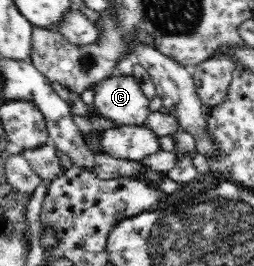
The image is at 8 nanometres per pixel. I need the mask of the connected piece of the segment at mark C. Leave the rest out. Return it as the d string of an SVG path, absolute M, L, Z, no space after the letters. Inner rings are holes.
M120 71L107 76L105 80L101 80L99 84L95 84L95 107L100 112L100 116L109 118L117 122L117 124L141 126L151 114L151 99L145 92L141 90L137 79L132 74L123 74Z

